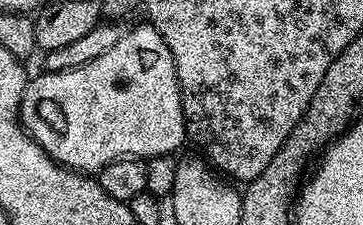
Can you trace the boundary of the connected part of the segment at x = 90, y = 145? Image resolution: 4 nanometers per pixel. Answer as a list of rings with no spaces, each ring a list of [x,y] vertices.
[[[149,22],[136,25],[131,32],[130,29],[123,31],[120,42],[116,42],[116,46],[111,46],[105,54],[100,54],[100,58],[92,58],[92,62],[84,62],[84,66],[76,66],[76,70],[64,70],[63,72],[43,71],[41,75],[36,77],[35,80],[33,77],[26,85],[20,105],[20,123],[29,132],[30,137],[56,163],[63,164],[65,168],[73,168],[75,172],[81,172],[83,174],[97,174],[102,171],[104,166],[114,164],[117,160],[169,156],[177,153],[176,150],[181,146],[182,140],[185,141],[187,139],[186,115],[182,109],[182,91],[176,78],[176,66],[172,62],[172,54],[168,50],[164,38],[160,38],[160,34],[154,29],[153,24]]]

